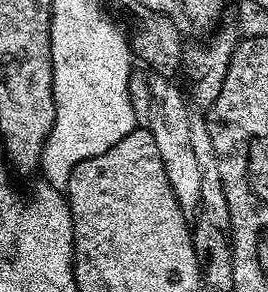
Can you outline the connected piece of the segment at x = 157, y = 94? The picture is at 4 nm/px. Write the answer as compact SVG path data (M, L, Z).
M153 75L148 80L149 94L152 96L151 115L146 120L146 126L154 134L154 143L158 145L158 158L162 158L162 166L166 170L166 178L170 178L170 190L174 190L174 198L180 203L180 207L185 210L191 208L199 209L202 198L202 173L198 171L198 161L194 159L194 149L190 146L190 122L193 113L190 109L189 101L180 93L180 88L167 76Z

